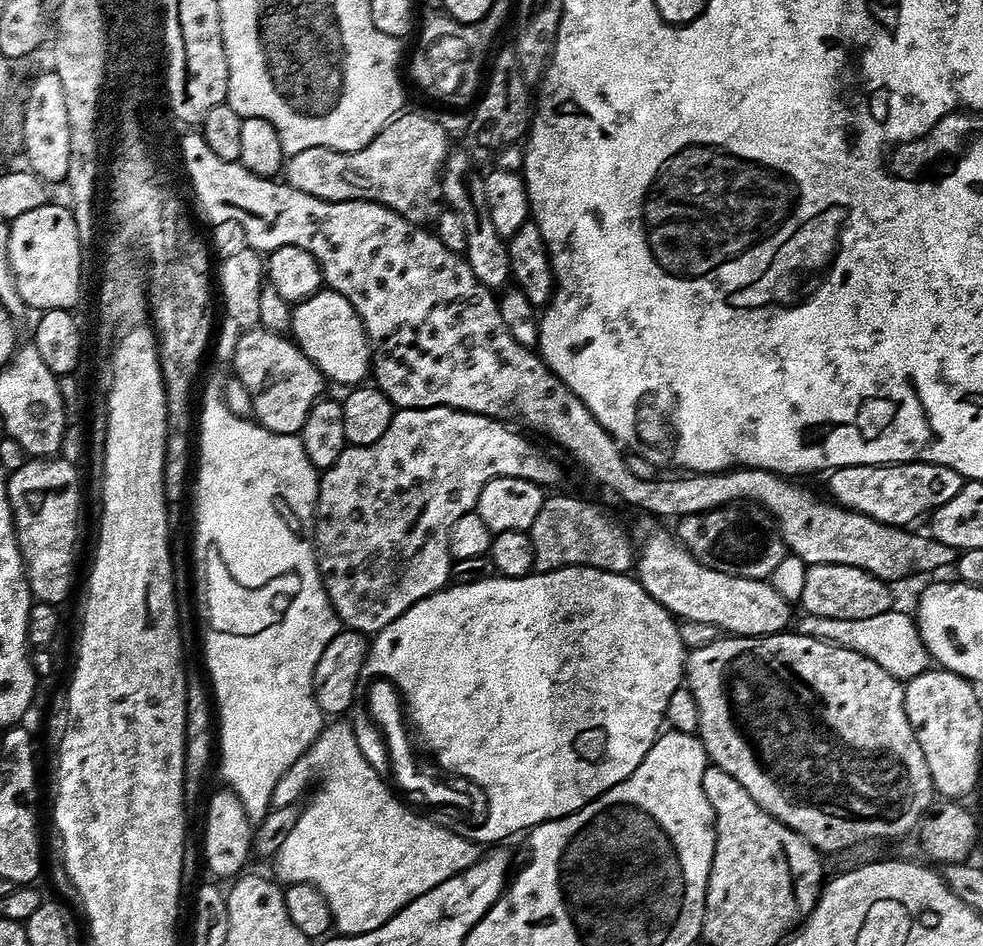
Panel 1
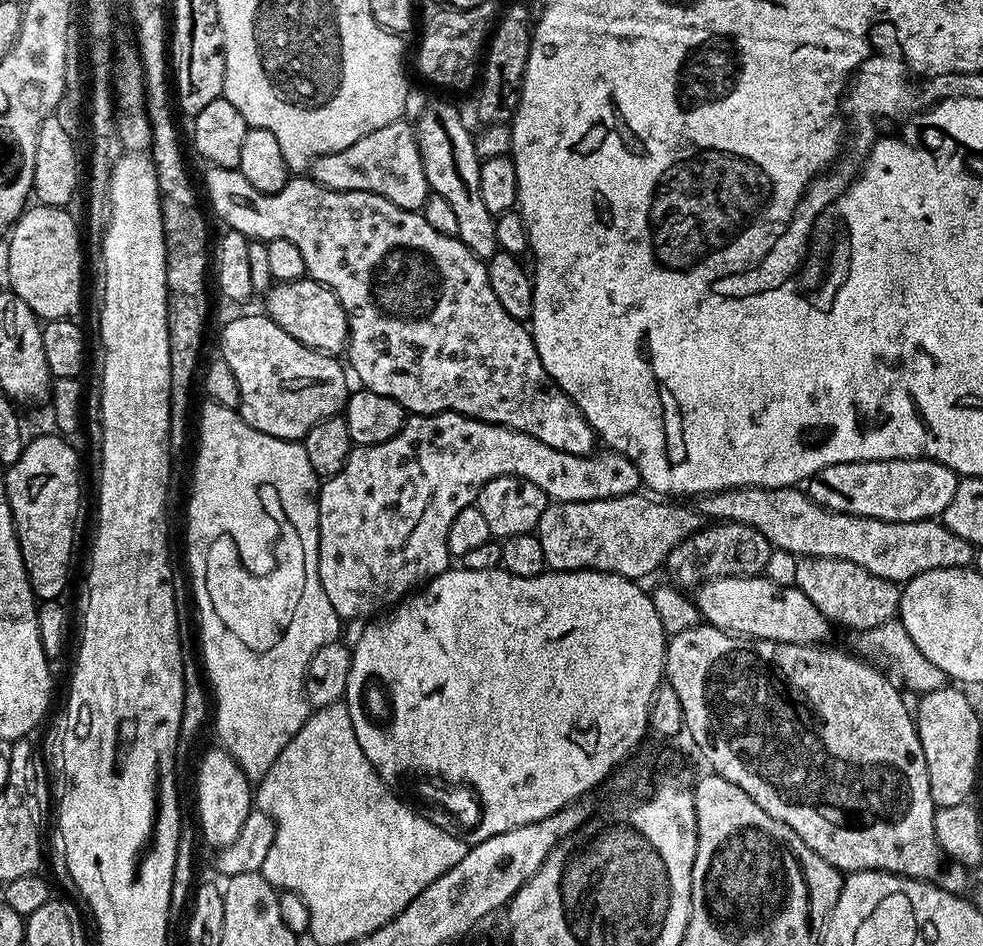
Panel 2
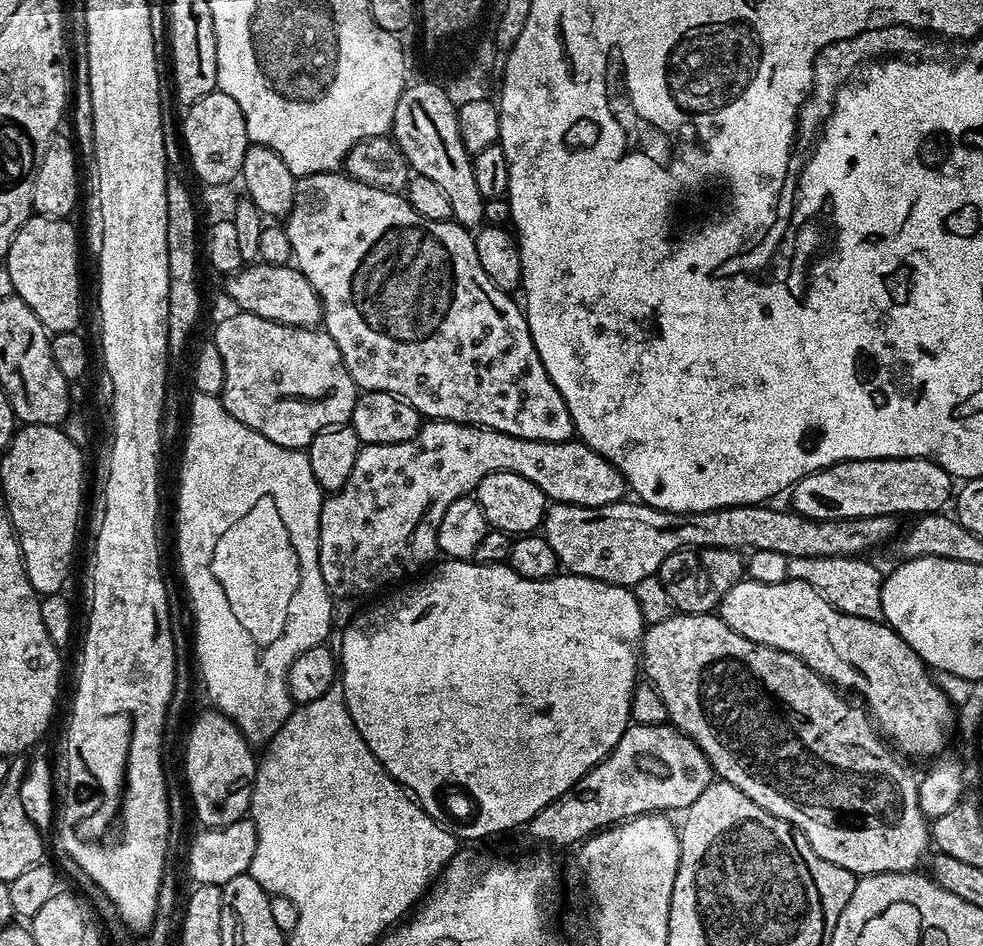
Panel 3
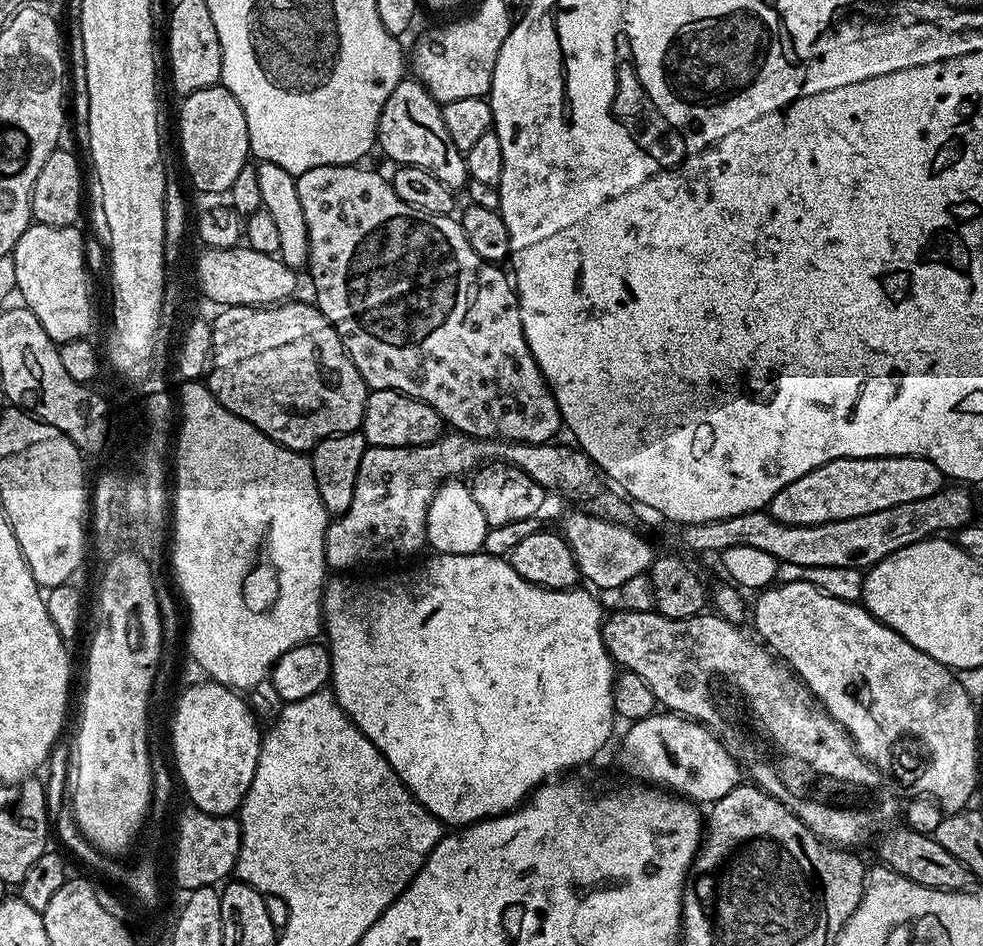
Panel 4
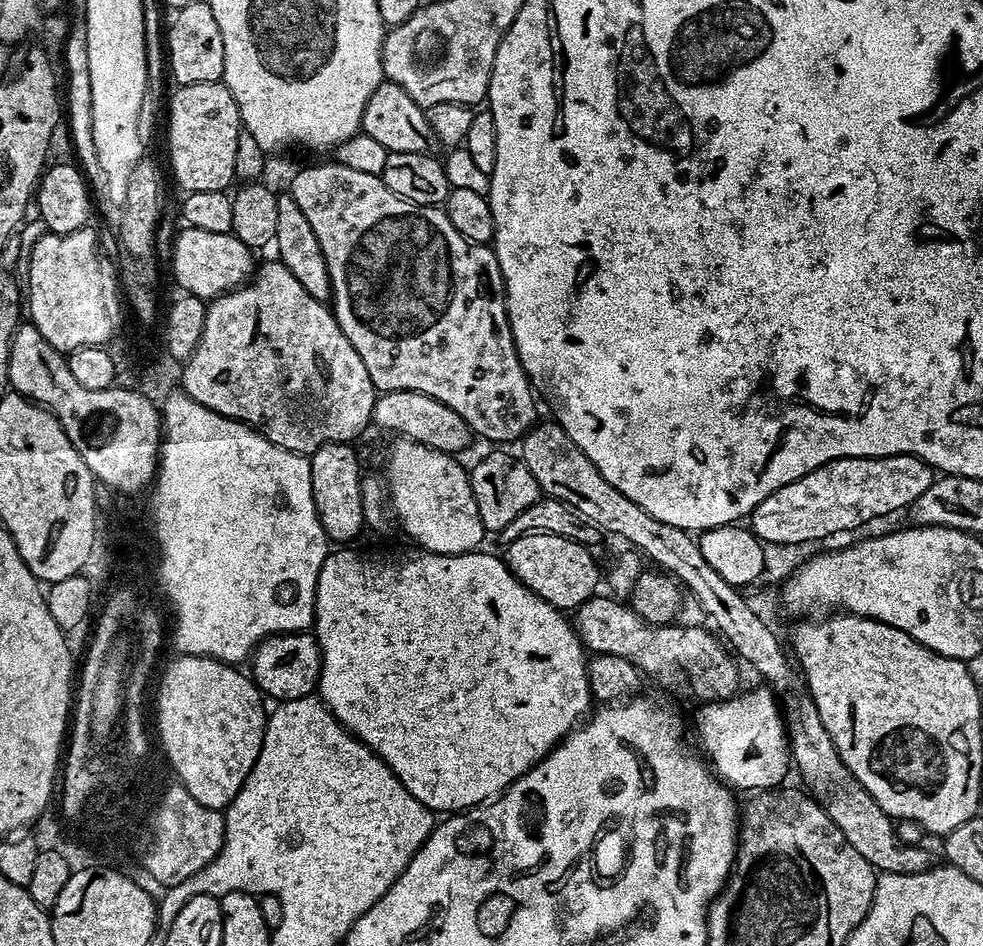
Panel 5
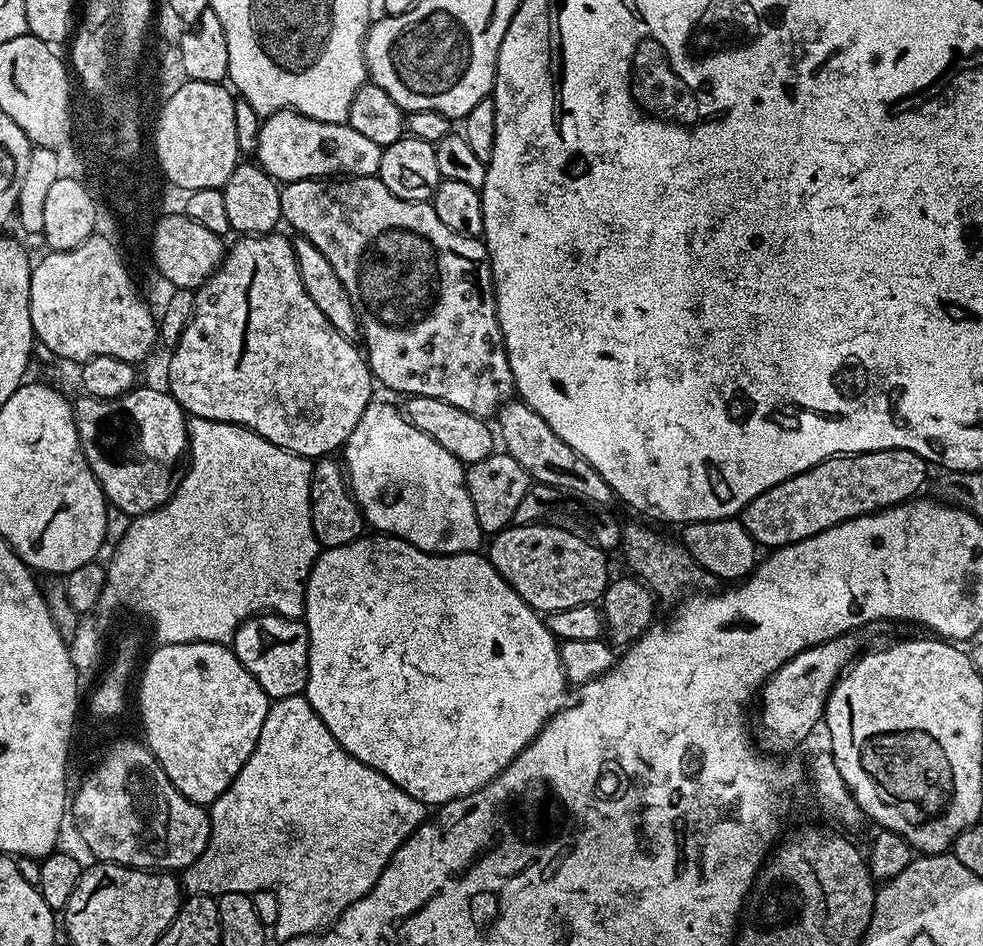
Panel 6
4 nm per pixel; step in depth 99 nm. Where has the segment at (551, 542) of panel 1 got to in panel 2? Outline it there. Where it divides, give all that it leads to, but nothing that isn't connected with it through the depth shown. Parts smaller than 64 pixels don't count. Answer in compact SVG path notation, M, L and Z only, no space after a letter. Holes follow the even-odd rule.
M648 494L586 502L552 502L542 514L534 534L542 542L544 562L549 569L558 572L609 572L640 582L643 581L643 576L650 575L659 564L661 567L667 561L674 546L705 527L705 517L701 516L695 507L688 505L687 508L684 504L687 503L661 502Z

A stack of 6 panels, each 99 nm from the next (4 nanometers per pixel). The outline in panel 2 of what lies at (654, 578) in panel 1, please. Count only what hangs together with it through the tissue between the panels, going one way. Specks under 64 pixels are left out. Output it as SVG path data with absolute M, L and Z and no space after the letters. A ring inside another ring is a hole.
M727 576L704 581L695 589L694 599L707 623L737 636L773 640L787 644L820 644L828 636L830 621L795 586L787 588L770 582L767 576Z

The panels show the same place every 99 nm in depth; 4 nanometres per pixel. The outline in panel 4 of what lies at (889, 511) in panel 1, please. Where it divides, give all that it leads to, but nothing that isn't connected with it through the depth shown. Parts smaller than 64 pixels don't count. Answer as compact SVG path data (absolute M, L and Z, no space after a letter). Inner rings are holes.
M847 456L841 460L831 460L810 474L802 474L794 482L787 484L768 504L769 516L790 526L810 526L822 522L838 522L842 518L858 518L862 514L874 514L874 510L886 510L886 506L898 506L902 502L914 502L918 498L930 498L930 494L945 487L946 477L934 466L934 462L920 456Z

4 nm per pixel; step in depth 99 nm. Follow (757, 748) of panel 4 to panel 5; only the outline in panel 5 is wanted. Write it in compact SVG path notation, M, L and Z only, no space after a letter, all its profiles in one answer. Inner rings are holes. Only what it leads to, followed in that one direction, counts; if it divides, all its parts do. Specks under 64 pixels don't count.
M611 594L591 596L576 607L574 631L589 653L597 656L614 654L618 658L626 658L647 679L649 676L666 688L689 692L697 696L697 701L729 700L737 695L741 687L737 661L715 631L712 633L704 628L683 628L680 622L651 624L638 618L638 614L634 614L623 599Z

